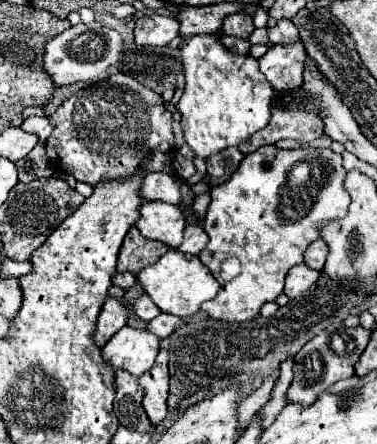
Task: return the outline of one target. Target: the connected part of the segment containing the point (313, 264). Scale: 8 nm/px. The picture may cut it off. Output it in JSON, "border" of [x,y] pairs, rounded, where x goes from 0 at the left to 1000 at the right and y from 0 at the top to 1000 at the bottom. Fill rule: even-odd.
{"border":[[[841,538],[841,547],[825,547],[820,561],[809,565],[809,592],[825,601],[825,606],[841,606],[851,610],[857,597],[862,597],[862,583],[867,583],[867,547],[857,547],[857,538]]]}

